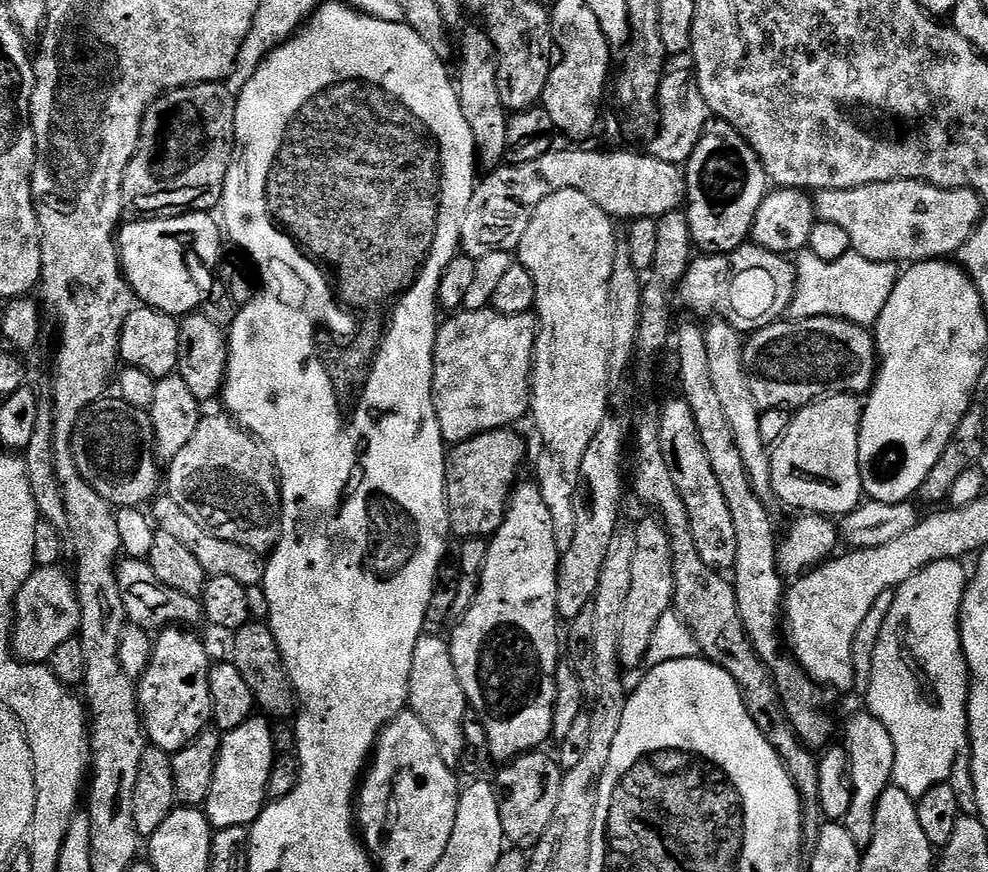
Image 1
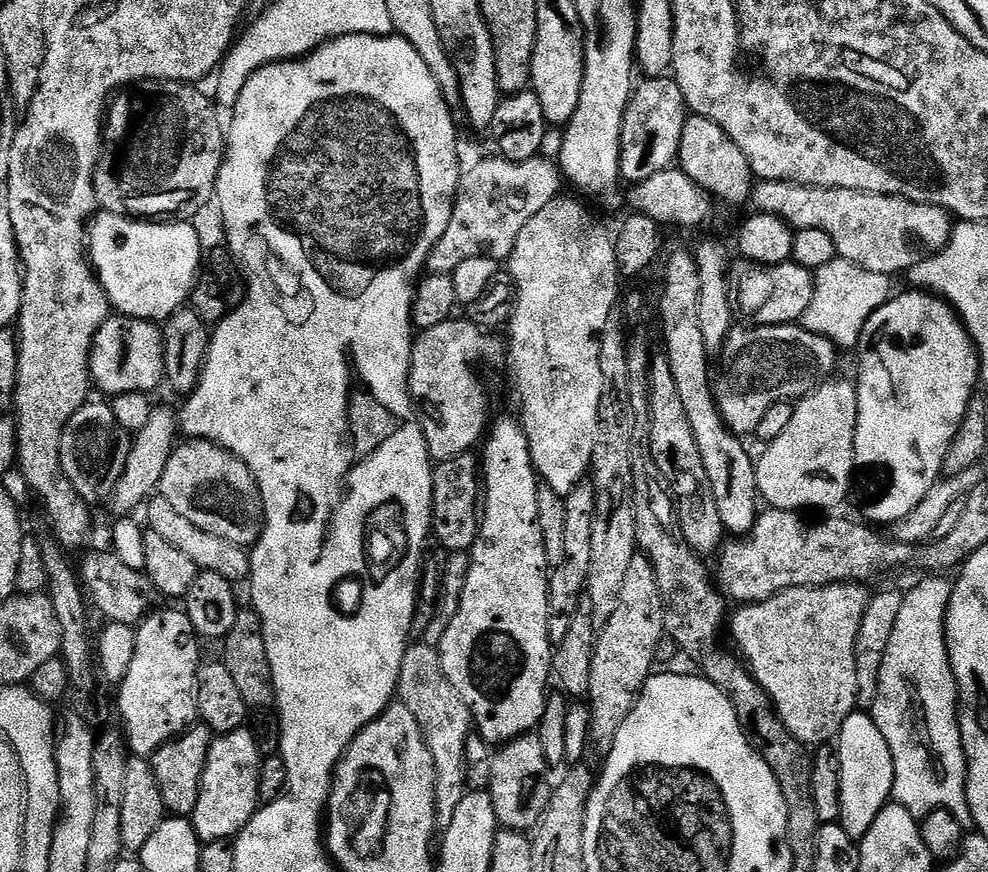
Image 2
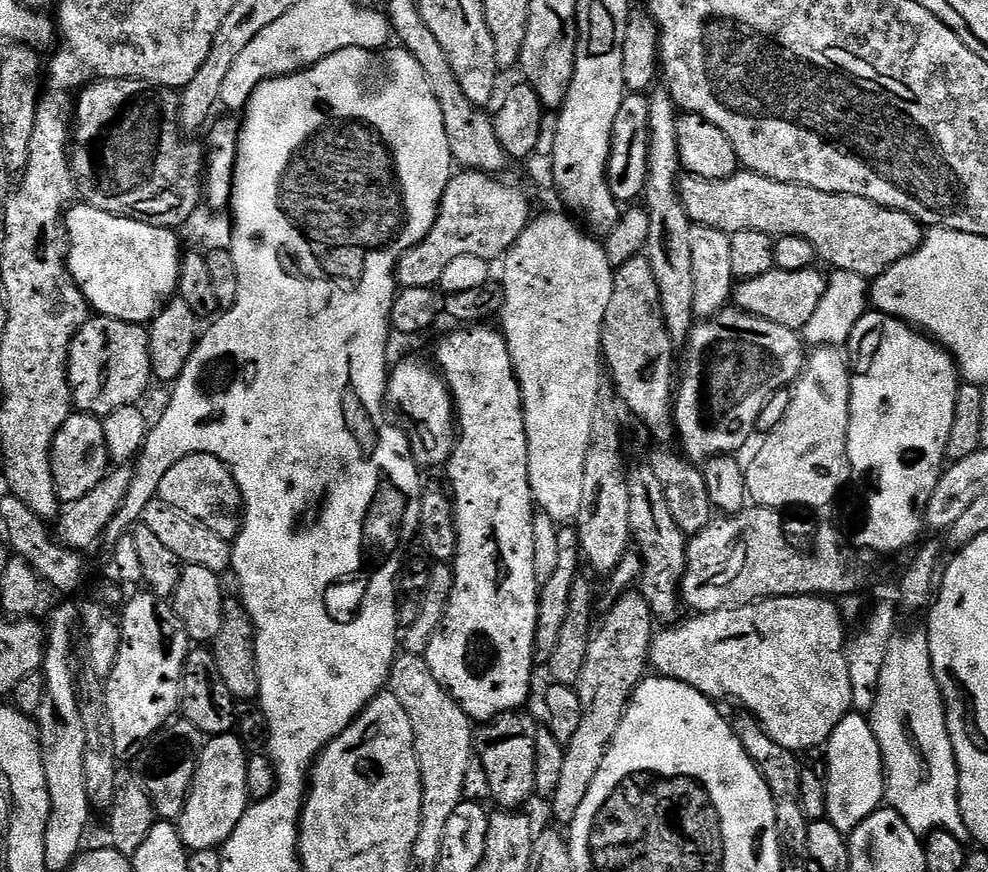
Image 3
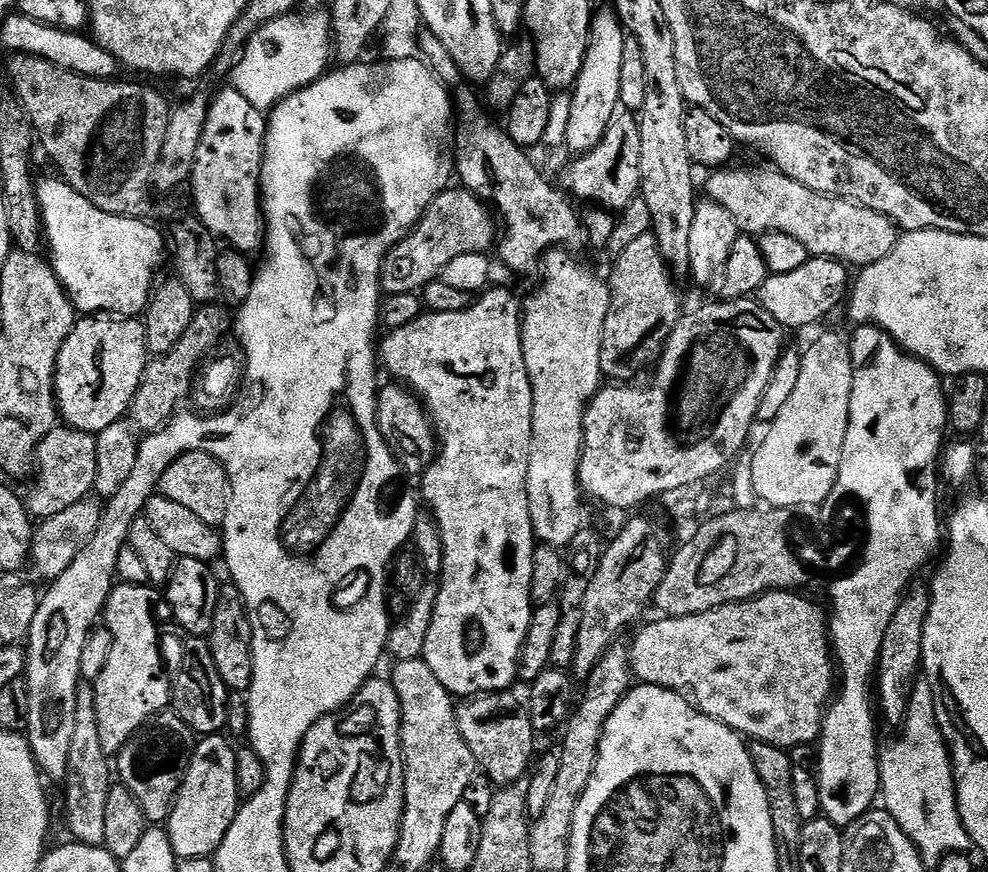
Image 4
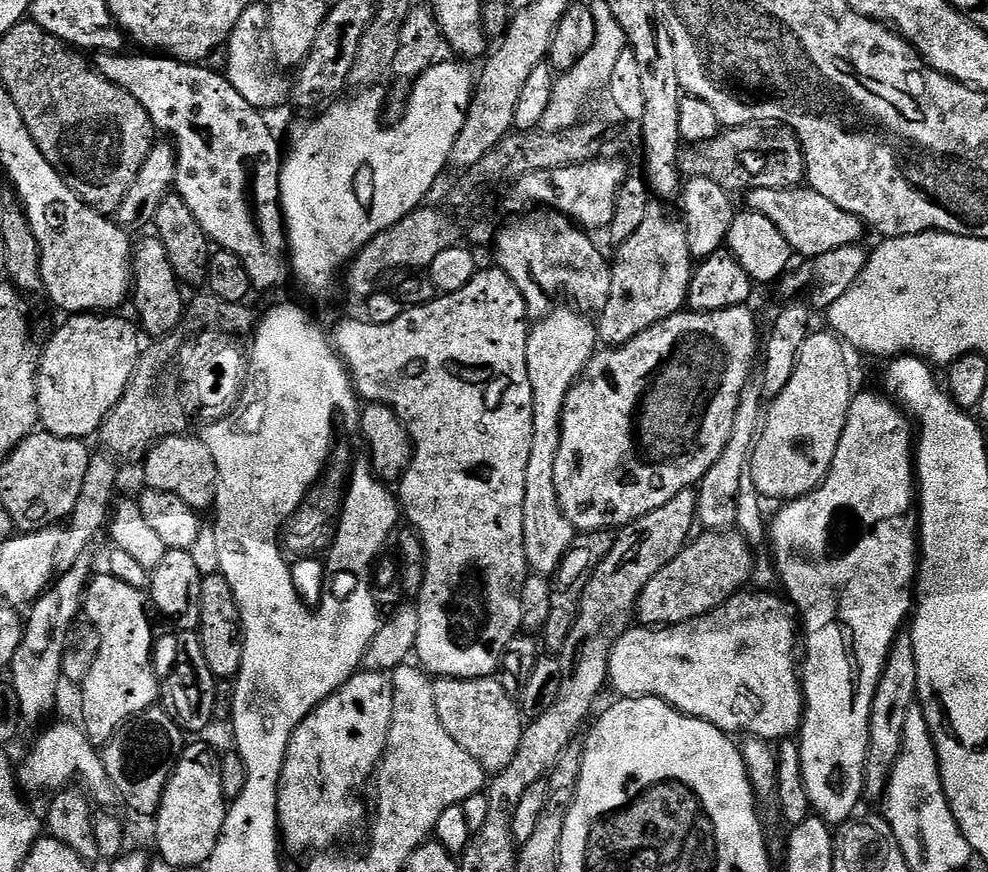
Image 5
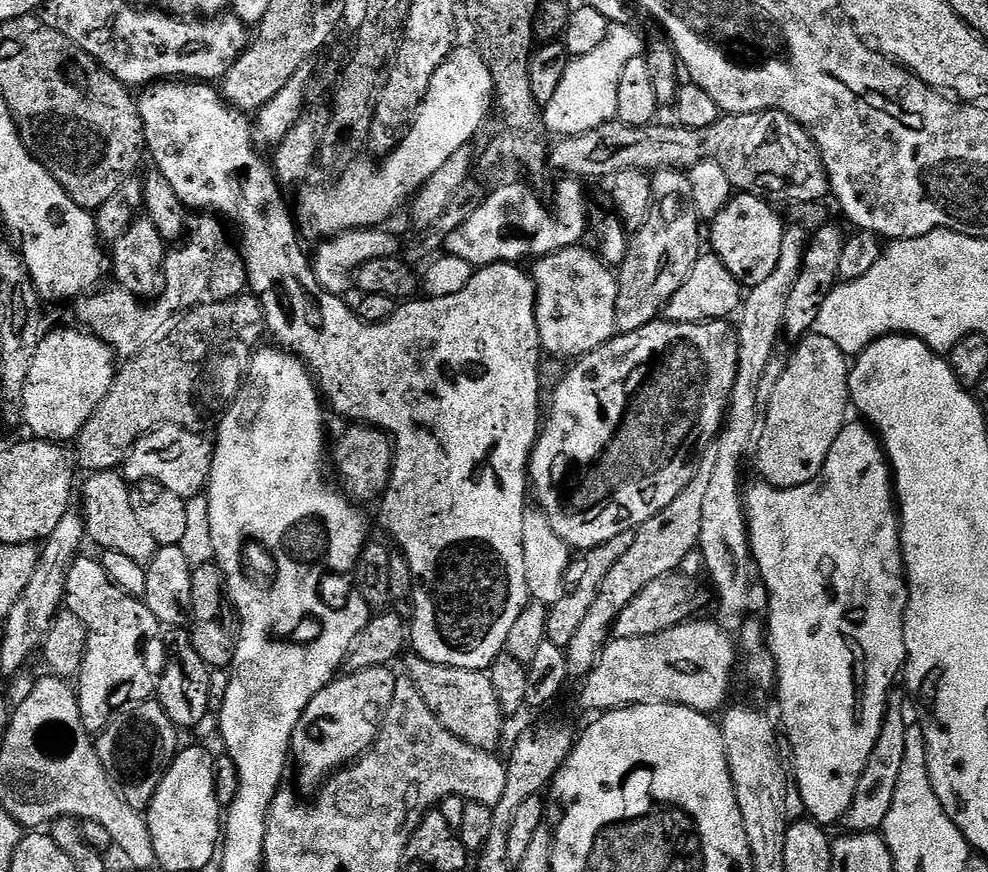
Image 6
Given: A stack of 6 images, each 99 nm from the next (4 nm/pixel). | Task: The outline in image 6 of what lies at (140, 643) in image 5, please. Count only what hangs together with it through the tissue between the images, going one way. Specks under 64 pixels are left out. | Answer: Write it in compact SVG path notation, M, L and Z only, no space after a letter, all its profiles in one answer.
M80 554L69 566L68 576L65 578L64 604L67 611L74 613L82 620L88 631L88 645L78 675L78 699L80 713L86 730L99 734L106 725L125 708L134 704L142 704L154 696L154 672L148 669L144 661L144 639L158 631L154 614L144 605L143 599L126 594L106 574L103 563L99 559L91 560L85 554Z

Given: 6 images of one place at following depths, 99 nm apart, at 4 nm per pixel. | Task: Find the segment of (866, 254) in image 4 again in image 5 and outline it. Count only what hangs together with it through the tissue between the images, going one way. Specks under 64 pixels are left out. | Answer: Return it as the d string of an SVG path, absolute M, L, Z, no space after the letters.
M785 186L782 188L753 188L747 193L747 207L753 212L762 214L782 230L782 238L790 242L793 253L804 255L804 258L821 256L830 250L842 246L860 244L863 241L865 224L854 214L834 206L830 198L822 198L813 188L807 186Z

